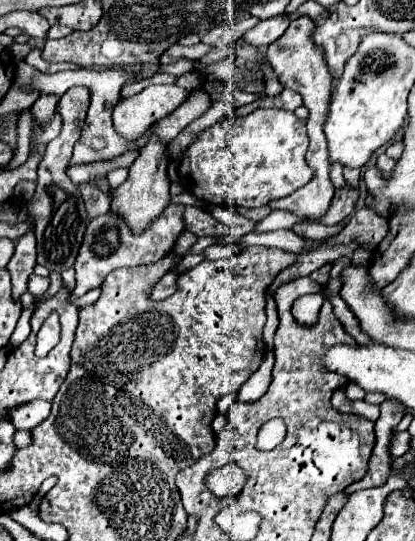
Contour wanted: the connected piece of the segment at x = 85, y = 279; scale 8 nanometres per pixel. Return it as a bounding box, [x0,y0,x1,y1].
[73,204,185,296]

